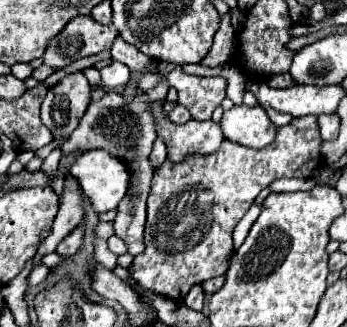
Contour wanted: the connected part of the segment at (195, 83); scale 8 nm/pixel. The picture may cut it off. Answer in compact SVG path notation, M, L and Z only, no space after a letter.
M177 66L167 76L159 73L145 74L139 80L139 88L147 91L156 87L160 82L167 82L169 86L177 88L179 104L187 106L193 120L211 120L213 110L223 102L227 96L227 80L223 76L189 76L181 72Z

